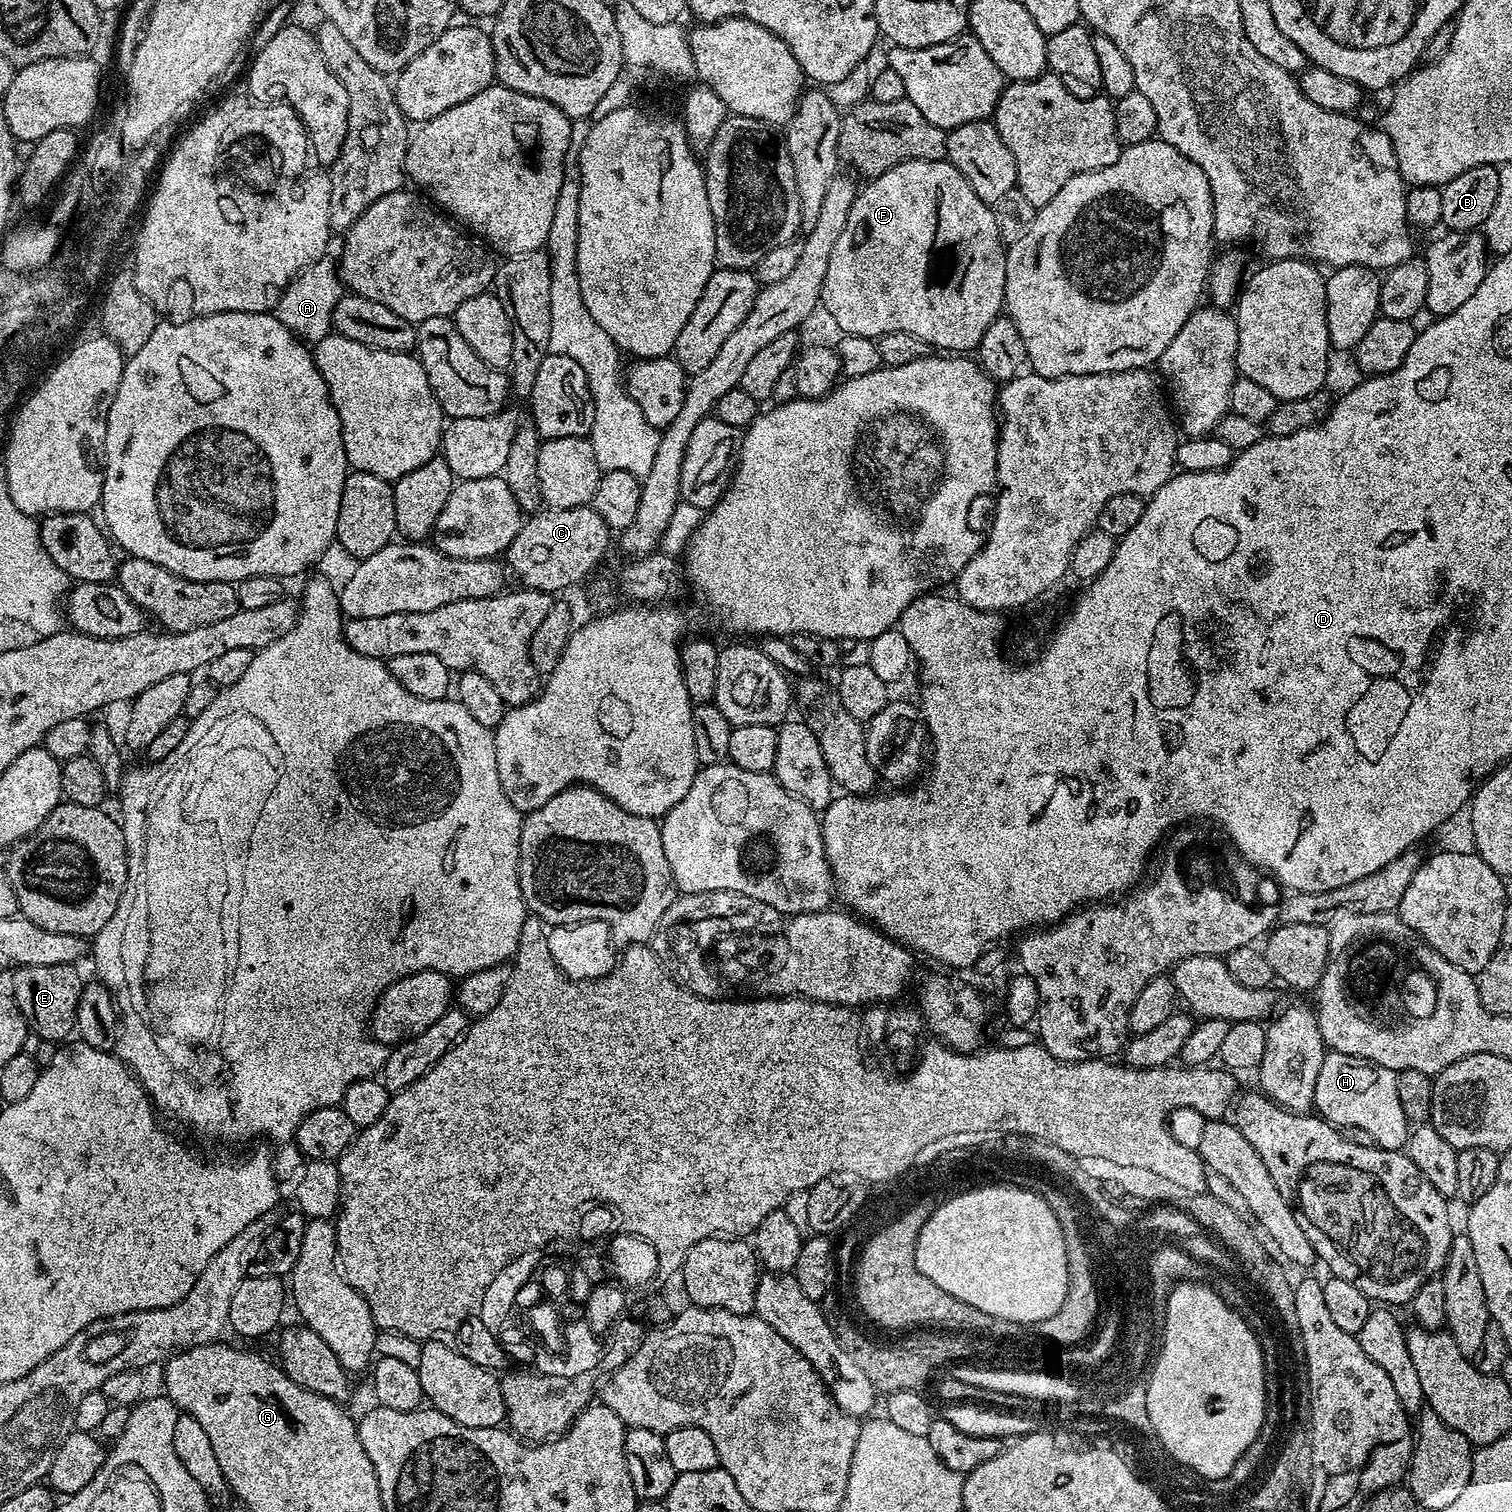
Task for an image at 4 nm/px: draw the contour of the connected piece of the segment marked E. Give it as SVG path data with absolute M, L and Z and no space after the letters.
M59 964L58 966L17 967L13 971L16 973L12 976L10 995L16 1000L18 1010L22 1010L30 1031L38 1034L40 1039L64 1042L73 1035L78 998L86 983L85 977L80 977L78 969L76 964Z

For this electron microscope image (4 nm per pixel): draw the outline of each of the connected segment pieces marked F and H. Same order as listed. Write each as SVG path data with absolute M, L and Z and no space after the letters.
M907 160L881 176L873 176L868 184L859 189L854 198L854 206L850 206L850 218L846 218L846 230L838 238L834 246L834 254L830 254L830 266L826 266L826 282L822 286L822 308L828 311L828 316L844 334L858 334L878 338L882 334L890 334L894 330L906 330L906 334L914 334L922 338L933 349L943 350L948 354L968 354L979 345L982 334L986 334L986 326L1001 315L1004 308L1004 291L1006 290L1006 245L998 234L998 222L994 222L991 207L958 174L953 164L943 160Z
M1329 1051L1318 1074L1318 1086L1314 1086L1314 1108L1329 1124L1341 1130L1366 1130L1374 1138L1377 1148L1399 1152L1408 1143L1410 1125L1406 1114L1402 1114L1396 1073L1386 1066Z

